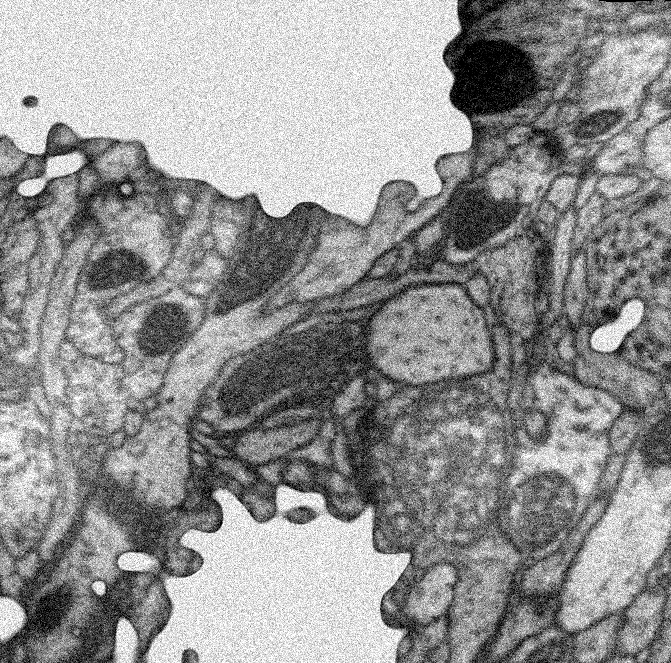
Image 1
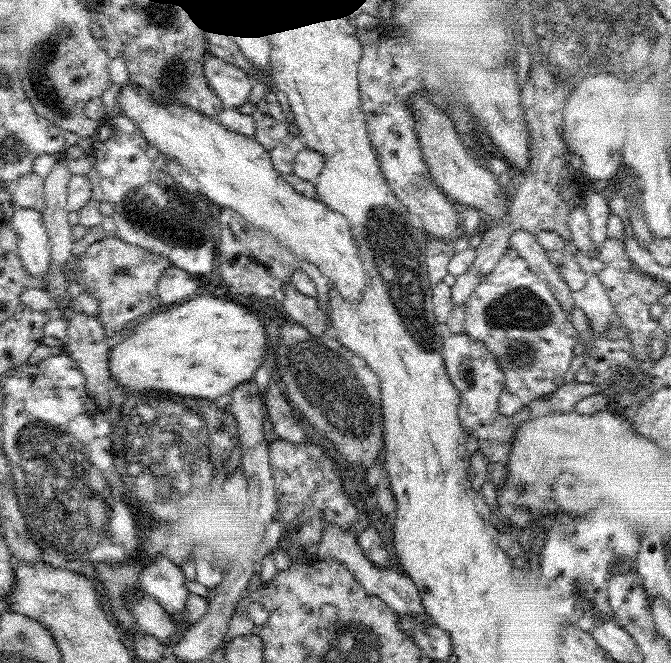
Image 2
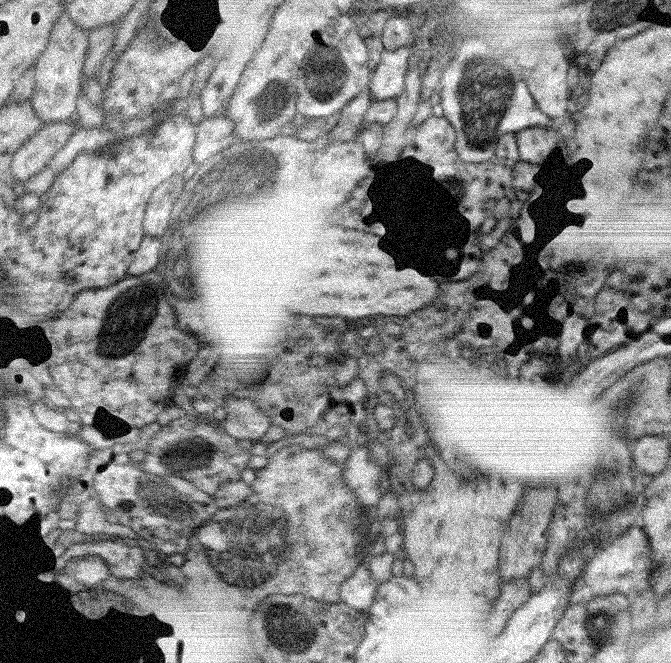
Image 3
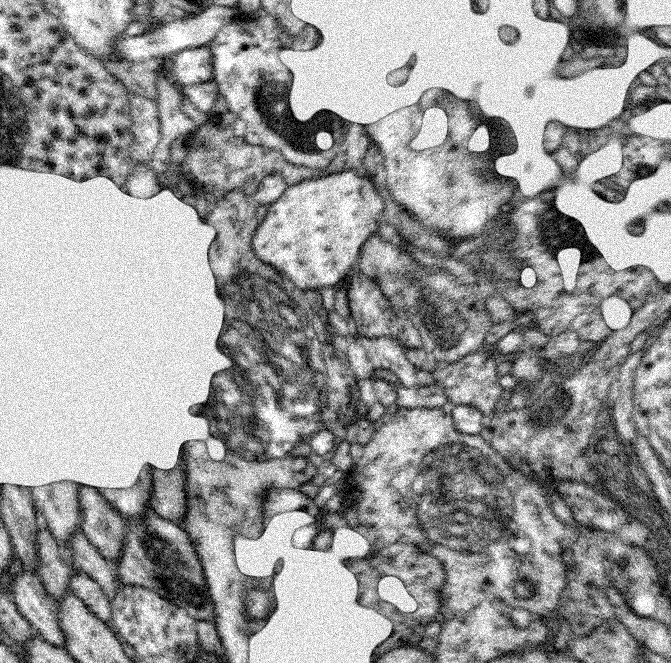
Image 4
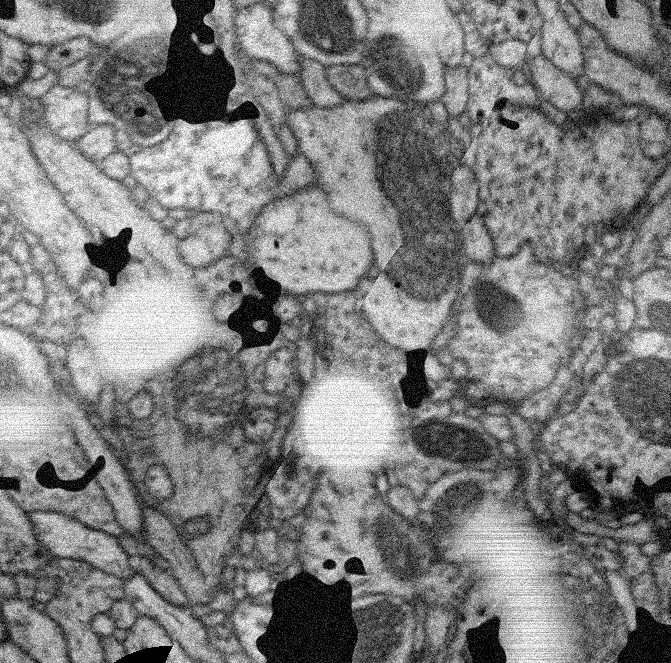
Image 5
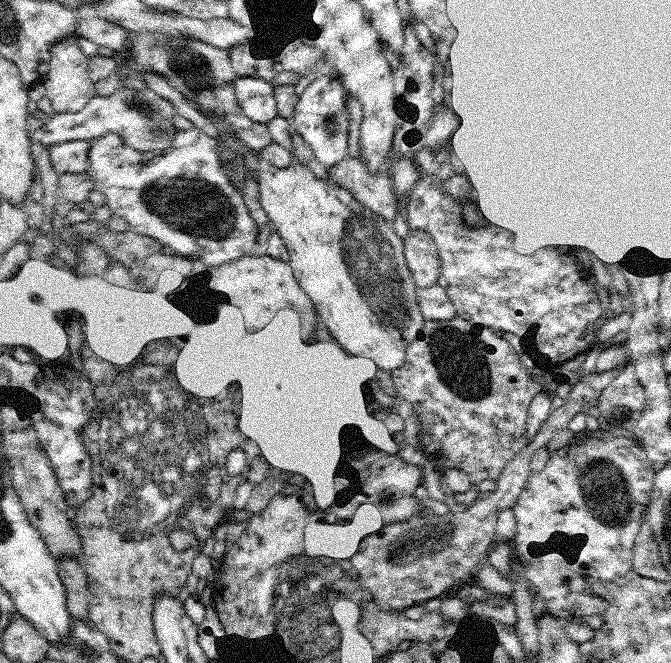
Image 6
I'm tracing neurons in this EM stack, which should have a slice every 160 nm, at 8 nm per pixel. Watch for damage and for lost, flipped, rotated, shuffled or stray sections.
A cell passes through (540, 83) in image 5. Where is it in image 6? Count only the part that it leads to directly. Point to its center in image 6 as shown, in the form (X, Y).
(652, 431)

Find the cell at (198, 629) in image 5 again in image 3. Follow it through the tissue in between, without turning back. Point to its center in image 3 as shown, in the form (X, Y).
(524, 544)

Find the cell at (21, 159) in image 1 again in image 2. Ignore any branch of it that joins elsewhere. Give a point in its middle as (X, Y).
(644, 142)

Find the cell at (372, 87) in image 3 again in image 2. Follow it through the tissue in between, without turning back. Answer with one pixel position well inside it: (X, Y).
(228, 82)

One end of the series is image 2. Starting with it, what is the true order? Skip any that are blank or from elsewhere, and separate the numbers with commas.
2, 1, 4, 6, 3, 5

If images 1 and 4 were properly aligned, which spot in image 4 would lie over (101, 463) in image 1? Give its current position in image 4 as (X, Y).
(593, 367)

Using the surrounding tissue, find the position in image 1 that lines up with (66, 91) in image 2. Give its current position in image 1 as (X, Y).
(612, 101)

